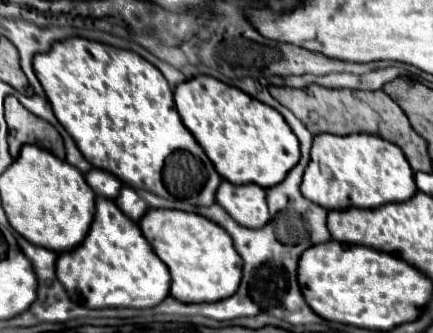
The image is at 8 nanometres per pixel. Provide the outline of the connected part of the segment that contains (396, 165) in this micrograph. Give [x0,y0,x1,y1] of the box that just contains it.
[300,133,416,211]

